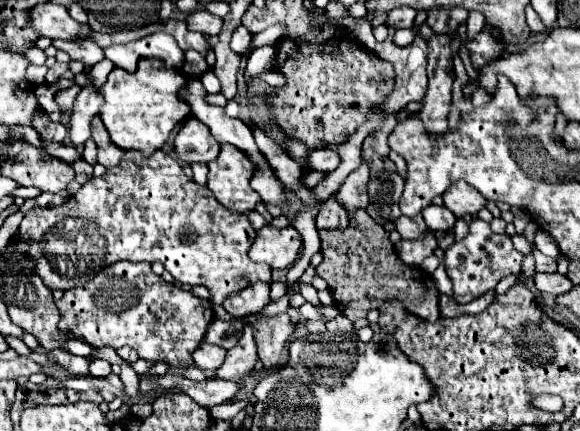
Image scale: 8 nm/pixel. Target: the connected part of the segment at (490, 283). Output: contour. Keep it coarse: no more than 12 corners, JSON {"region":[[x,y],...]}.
{"region":[[490,223],[468,235],[444,251],[458,303],[474,301],[524,255]]}

